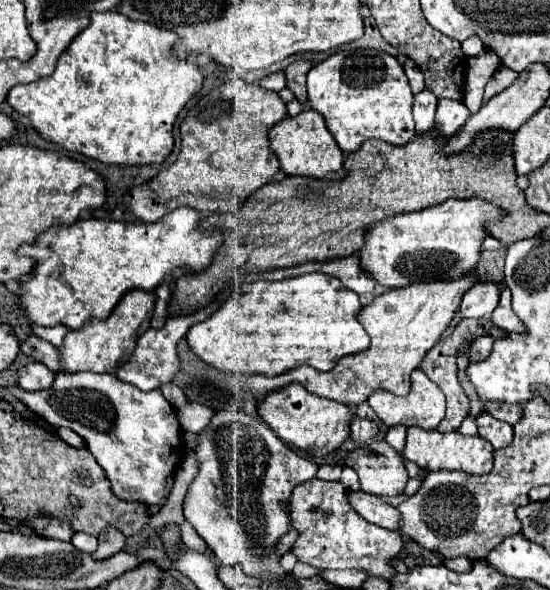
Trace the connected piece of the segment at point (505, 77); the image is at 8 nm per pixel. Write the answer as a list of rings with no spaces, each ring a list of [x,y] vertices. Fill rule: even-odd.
[[[499,66],[497,72],[491,76],[491,80],[485,86],[485,100],[489,100],[491,96],[495,96],[495,92],[505,90],[509,84],[513,84],[513,78],[517,78],[517,74],[511,68]]]

